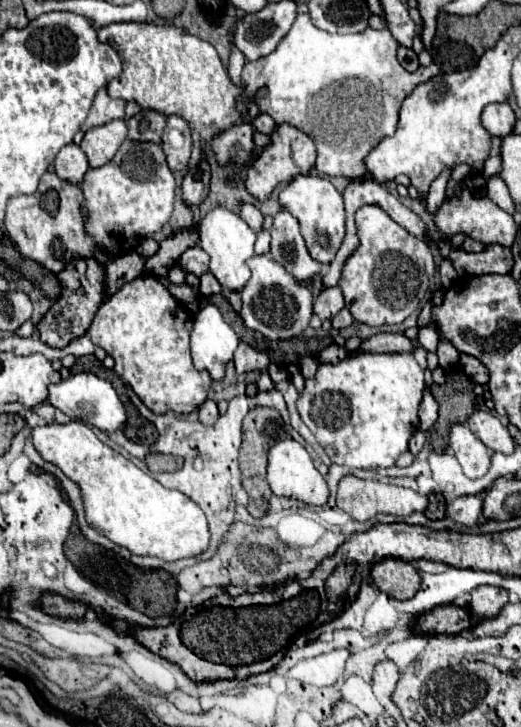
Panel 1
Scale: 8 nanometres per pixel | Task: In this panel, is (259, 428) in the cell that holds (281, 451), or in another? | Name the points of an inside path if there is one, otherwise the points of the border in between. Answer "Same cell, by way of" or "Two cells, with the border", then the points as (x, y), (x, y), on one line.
Two cells, with the border (273, 493), (267, 481), (268, 452), (270, 451), (270, 448), (272, 448), (272, 446), (276, 444), (276, 442), (284, 441), (288, 436)

